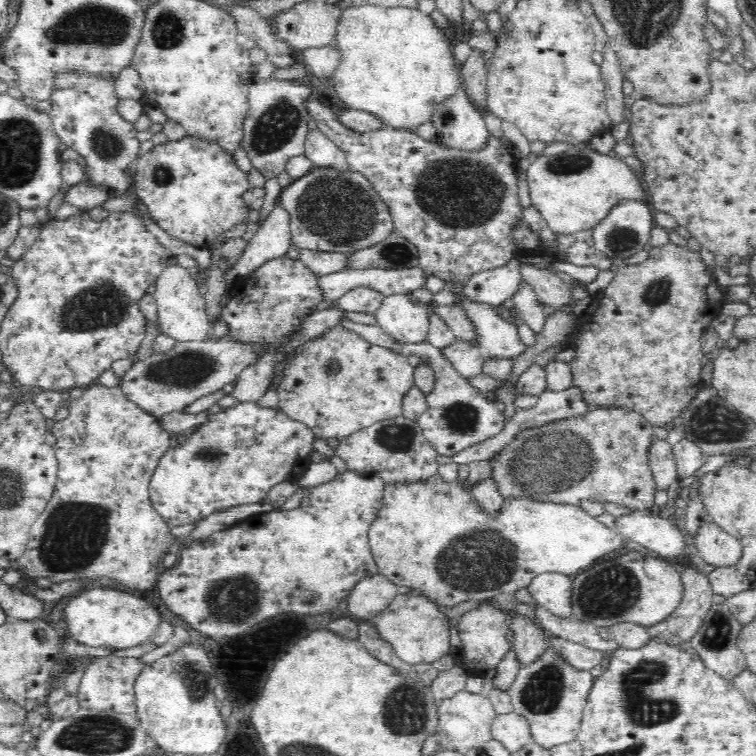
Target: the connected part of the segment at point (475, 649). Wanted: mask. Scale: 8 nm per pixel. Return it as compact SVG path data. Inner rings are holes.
M486 606L467 608L456 626L464 647L464 661L472 675L496 667L510 644L506 639L509 630L504 614Z

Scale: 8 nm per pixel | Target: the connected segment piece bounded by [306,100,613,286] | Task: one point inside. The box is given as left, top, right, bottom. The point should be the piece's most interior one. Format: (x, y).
(460, 208)

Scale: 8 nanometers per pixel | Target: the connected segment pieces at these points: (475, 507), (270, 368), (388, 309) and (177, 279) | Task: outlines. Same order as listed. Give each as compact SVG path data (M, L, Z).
M436 471L436 474L430 474L426 478L416 480L404 480L404 482L383 482L382 494L380 494L380 506L373 512L373 519L368 528L366 528L366 541L368 541L370 554L373 564L376 565L377 572L386 577L396 587L408 586L416 588L423 593L426 599L434 602L438 607L454 607L455 605L466 604L469 602L490 601L495 597L501 597L506 594L513 594L520 588L527 588L533 576L540 573L553 572L572 576L578 570L582 570L596 559L602 558L610 553L622 549L623 538L620 538L616 532L607 528L595 520L594 517L584 512L582 508L572 504L562 504L554 502L541 502L528 495L502 495L504 496L502 504L498 510L487 510L483 508L475 497L469 492L468 488L459 480L444 480Z
M284 254L278 258L264 260L260 266L250 269L246 274L229 283L225 301L220 305L220 321L225 326L225 336L221 340L245 344L247 348L251 348L255 352L253 359L239 370L227 388L227 391L231 392L232 396L237 398L240 403L252 402L259 396L266 394L272 380L290 368L290 360L298 352L298 345L294 345L294 342L302 334L308 316L312 316L314 310L322 304L322 300L325 300L324 289L320 286L320 277L321 275L307 268L302 260L298 260L298 258L292 260Z
M391 294L383 296L380 306L374 311L376 323L374 325L360 324L360 326L379 326L384 334L401 343L422 343L425 341L426 329L429 327L425 310L418 301L410 295Z
M173 262L157 274L154 279L154 292L151 293L158 309L159 331L179 341L208 341L210 328L205 313L203 291L197 285L192 271Z

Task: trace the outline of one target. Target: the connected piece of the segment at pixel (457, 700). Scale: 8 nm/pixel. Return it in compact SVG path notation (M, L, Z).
M466 690L437 705L437 725L450 738L458 752L466 752L476 742L490 740L495 710L483 693Z

